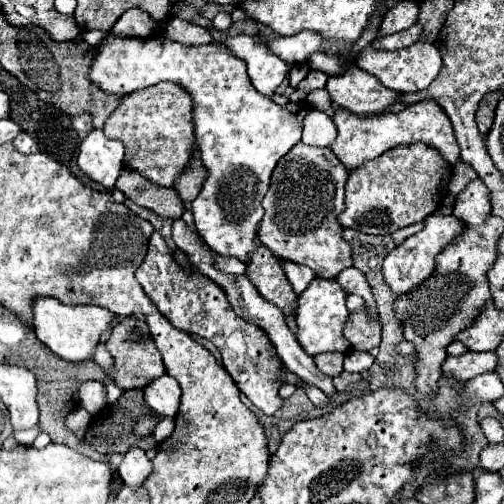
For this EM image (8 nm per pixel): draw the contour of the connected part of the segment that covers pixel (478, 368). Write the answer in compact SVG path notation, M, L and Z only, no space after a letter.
M466 352L462 356L448 356L442 366L442 374L454 380L470 380L482 372L496 368L494 352Z

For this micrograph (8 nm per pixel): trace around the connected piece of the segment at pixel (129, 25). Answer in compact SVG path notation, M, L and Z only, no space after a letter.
M130 8L120 16L120 20L114 24L112 32L118 36L150 38L156 34L156 28L158 28L158 24L150 18L150 14L138 10L138 8Z

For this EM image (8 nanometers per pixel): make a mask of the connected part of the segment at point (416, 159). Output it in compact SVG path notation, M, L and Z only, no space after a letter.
M424 144L398 146L350 172L344 214L338 216L338 222L364 234L394 234L400 228L422 222L428 214L438 210L448 192L450 178L452 168L434 148Z

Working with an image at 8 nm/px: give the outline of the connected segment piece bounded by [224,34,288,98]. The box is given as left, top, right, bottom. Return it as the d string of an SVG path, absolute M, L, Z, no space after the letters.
M234 36L234 38L226 38L224 44L242 60L246 60L248 64L248 74L250 80L254 84L254 88L272 98L276 88L282 84L282 80L288 74L288 66L286 62L282 62L278 56L270 54L264 46L260 46L254 38L250 36Z

